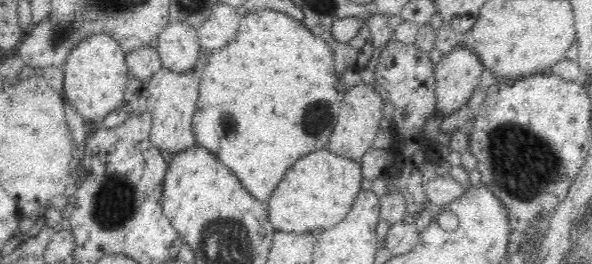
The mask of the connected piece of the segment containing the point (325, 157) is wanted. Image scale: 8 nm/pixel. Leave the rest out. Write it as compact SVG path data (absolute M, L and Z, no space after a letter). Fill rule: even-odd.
M315 150L299 158L275 187L269 206L269 220L276 231L313 232L339 224L347 216L359 190L366 186L362 162L335 154L330 150Z

